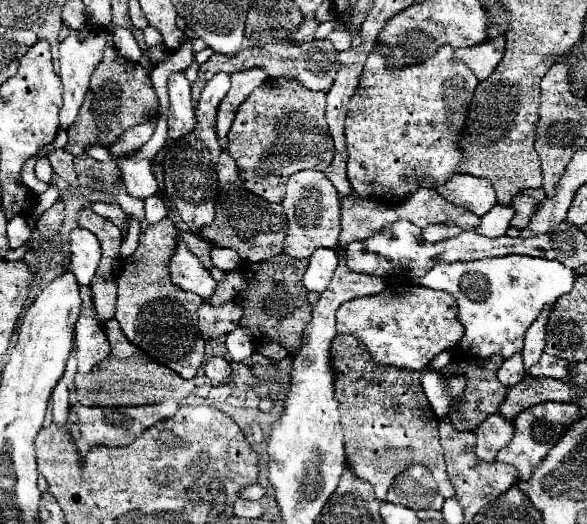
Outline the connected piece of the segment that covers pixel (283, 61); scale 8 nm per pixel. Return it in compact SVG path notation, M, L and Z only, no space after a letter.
M307 41L307 43L291 43L291 45L263 45L263 47L245 47L241 49L237 55L227 57L221 53L215 53L207 63L203 63L199 67L199 77L193 83L193 99L197 99L205 87L205 83L217 73L217 71L225 71L225 73L233 73L233 71L243 71L243 69L251 69L251 67L263 67L269 77L297 77L297 81L301 81L305 87L313 89L313 91L325 91L333 85L335 81L335 73L339 69L339 61L337 61L337 51L333 47L331 41Z

